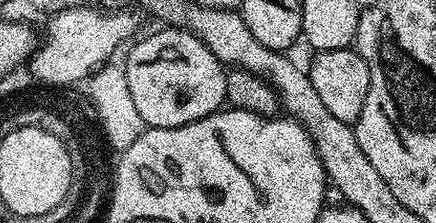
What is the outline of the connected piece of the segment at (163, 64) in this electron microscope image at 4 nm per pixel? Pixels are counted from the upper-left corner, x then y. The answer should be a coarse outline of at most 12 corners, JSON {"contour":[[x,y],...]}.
{"contour":[[184,28],[136,39],[125,61],[146,127],[220,111],[225,65]]}

